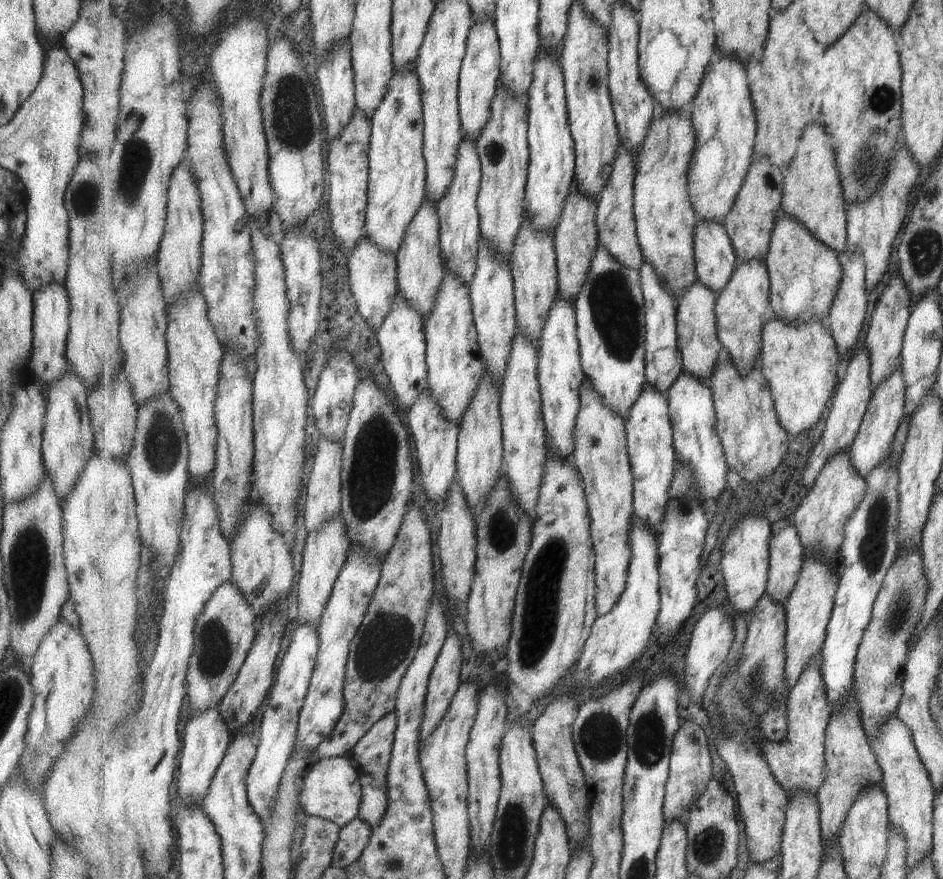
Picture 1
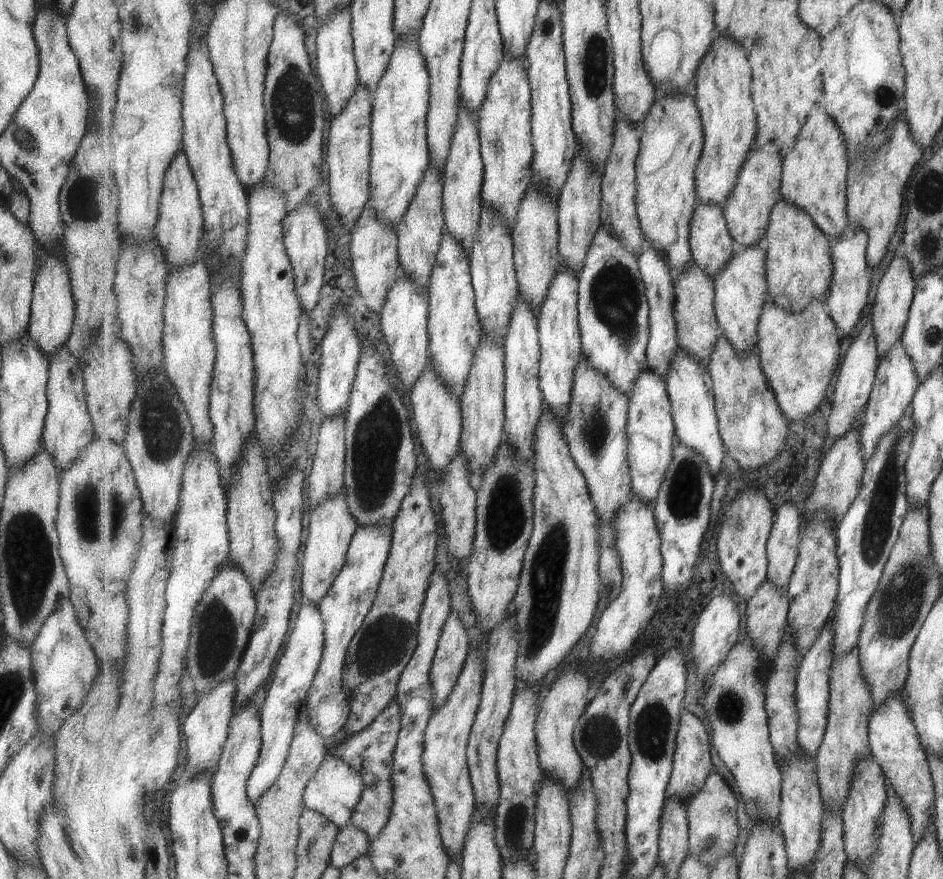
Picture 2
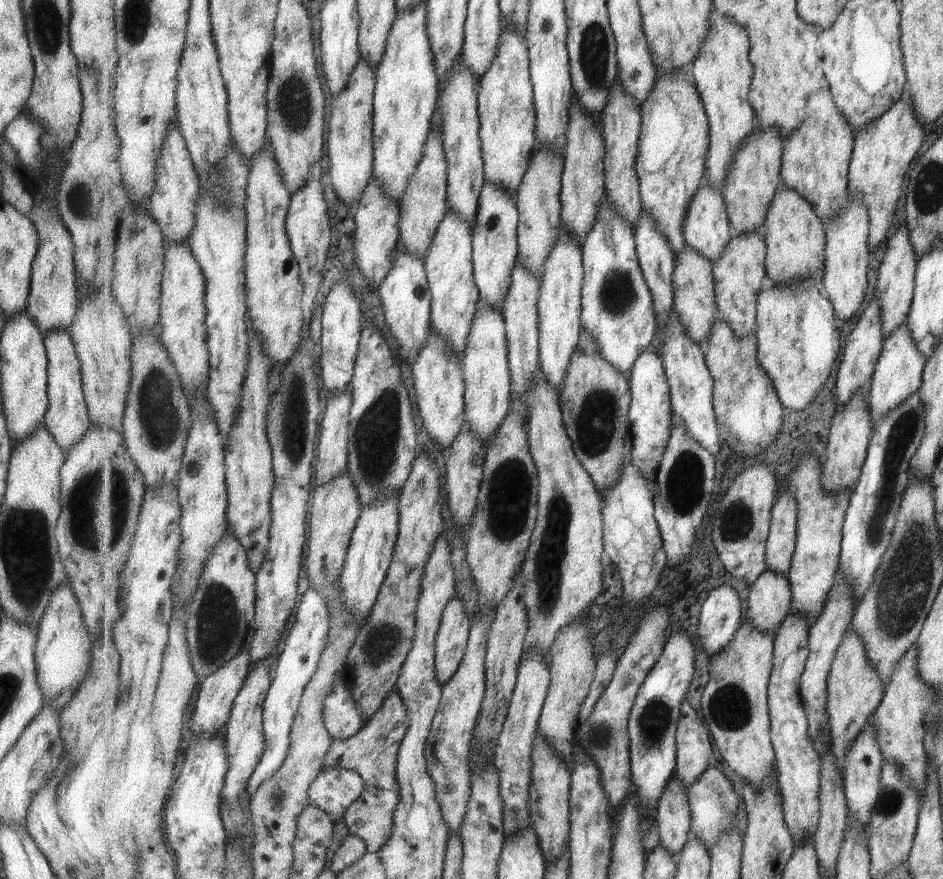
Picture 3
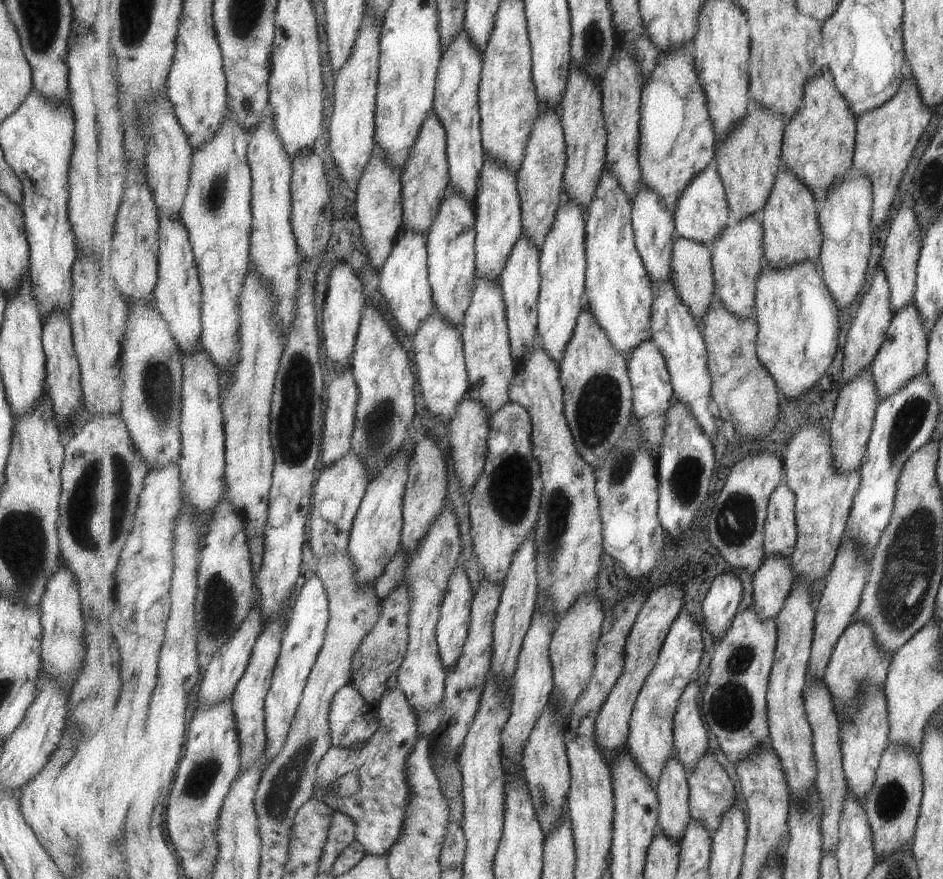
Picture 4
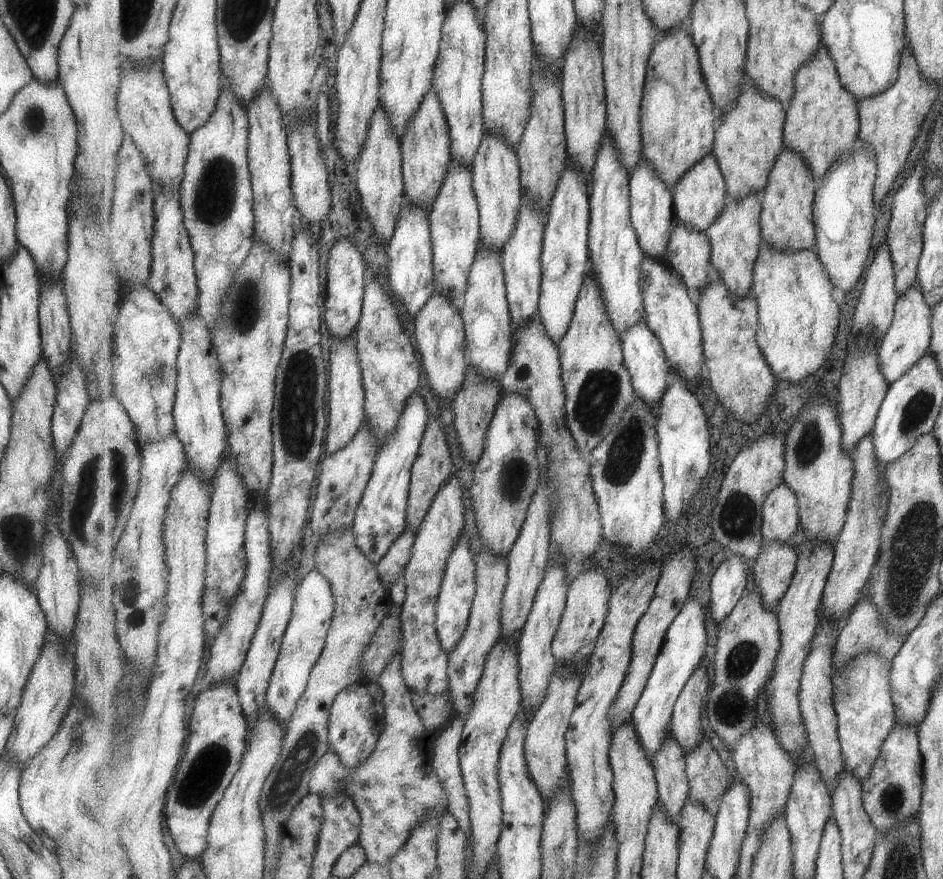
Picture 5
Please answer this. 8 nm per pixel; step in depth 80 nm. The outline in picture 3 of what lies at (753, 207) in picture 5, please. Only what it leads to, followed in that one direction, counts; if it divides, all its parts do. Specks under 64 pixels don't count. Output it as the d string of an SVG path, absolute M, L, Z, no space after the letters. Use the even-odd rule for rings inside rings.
M754 231L733 238L722 258L714 264L719 320L730 324L738 339L745 339L758 328L758 298L768 282L767 255L763 232Z

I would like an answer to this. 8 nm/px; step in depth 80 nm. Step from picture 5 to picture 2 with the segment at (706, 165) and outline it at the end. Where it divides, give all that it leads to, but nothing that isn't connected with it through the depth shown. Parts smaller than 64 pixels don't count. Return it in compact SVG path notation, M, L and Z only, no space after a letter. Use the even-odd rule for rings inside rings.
M699 202L690 226L690 245L695 264L713 280L727 268L736 245L721 207Z

